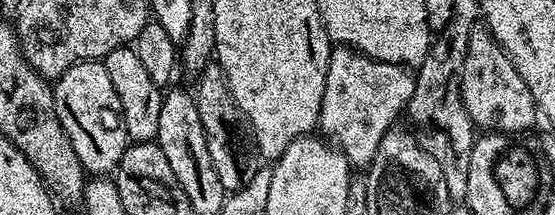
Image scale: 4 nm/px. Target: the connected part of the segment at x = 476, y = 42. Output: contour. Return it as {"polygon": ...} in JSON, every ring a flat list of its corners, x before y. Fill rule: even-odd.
{"polygon":[[478,26,470,34,470,46,466,46,466,66,462,66,460,83,462,102,473,125,488,134,524,134,538,121,538,109,530,86,518,74,514,62,504,48,493,38,487,27]]}

